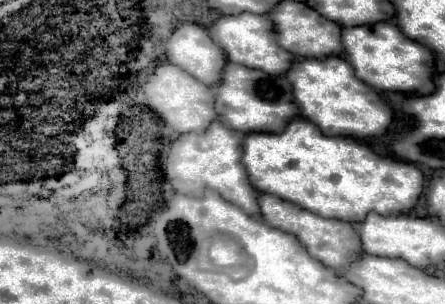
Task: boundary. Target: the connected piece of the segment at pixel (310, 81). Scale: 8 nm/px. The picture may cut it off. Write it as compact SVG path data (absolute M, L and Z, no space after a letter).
M327 56L325 60L295 58L285 76L295 90L295 104L299 112L317 124L327 136L383 136L393 120L391 108L373 88L357 80L353 66L341 56Z

